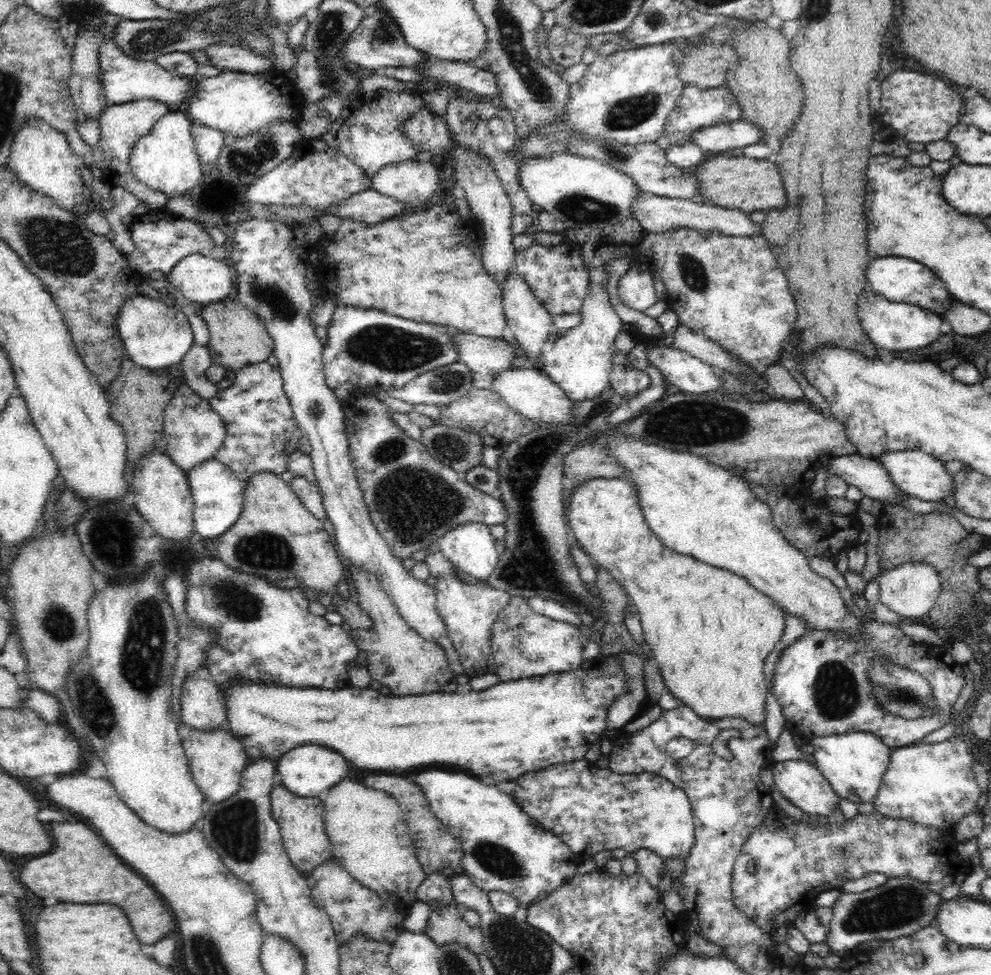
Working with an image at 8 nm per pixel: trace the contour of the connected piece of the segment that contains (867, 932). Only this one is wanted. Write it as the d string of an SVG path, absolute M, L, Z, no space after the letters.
M908 875L889 876L883 885L862 892L841 892L831 906L833 917L825 943L828 944L829 952L842 952L871 940L894 940L901 936L910 936L926 926L938 927L938 923L935 923L936 914L942 900L940 893L932 891L928 884Z

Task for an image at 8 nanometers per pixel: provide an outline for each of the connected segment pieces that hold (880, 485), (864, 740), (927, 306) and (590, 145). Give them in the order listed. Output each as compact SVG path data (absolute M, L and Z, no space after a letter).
M857 454L831 457L827 461L828 476L840 476L847 486L856 486L865 497L879 501L895 501L896 497L910 497L892 482L878 459Z
M844 732L844 734L832 734L832 736L814 736L810 743L815 748L812 753L814 768L824 775L830 787L840 798L846 798L854 804L873 802L880 789L884 772L888 768L892 748L886 746L881 738L871 732Z
M886 256L871 259L865 275L868 288L874 294L892 302L904 301L907 304L916 304L929 312L940 315L942 320L945 318L945 313L952 308L952 301L956 299L949 294L944 288L944 283L929 268L909 258Z
M572 128L572 130L570 130L570 136L566 138L566 145L568 145L568 152L572 154L598 160L603 164L608 164L613 168L620 170L620 172L624 172L627 176L632 177L634 185L636 185L636 187L638 187L638 189L643 193L674 199L694 199L696 202L710 203L705 202L706 198L701 198L700 193L697 191L697 180L694 177L694 172L691 170L678 169L676 166L672 165L672 163L666 159L666 151L664 149L660 149L655 142L620 144L615 140L595 138L595 136L587 138L583 132L577 132L575 128Z

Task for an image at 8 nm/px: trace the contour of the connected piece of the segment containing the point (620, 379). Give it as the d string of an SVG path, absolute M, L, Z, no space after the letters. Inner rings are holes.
M615 360L612 371L610 372L609 384L616 393L622 395L622 400L630 400L634 398L641 390L650 386L651 380L644 370L634 370L625 361Z

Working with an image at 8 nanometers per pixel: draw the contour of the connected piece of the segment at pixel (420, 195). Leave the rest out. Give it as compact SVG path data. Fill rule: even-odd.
M406 160L380 168L371 178L372 189L396 202L422 209L438 188L438 168L432 162Z

